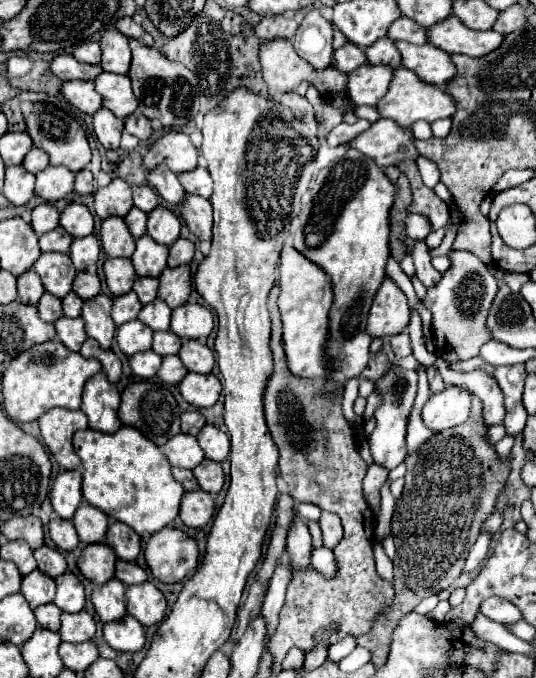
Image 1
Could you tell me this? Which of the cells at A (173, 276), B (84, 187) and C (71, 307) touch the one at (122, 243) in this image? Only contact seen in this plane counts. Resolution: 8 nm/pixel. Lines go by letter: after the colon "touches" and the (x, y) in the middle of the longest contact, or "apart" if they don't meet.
A: apart
B: apart
C: apart

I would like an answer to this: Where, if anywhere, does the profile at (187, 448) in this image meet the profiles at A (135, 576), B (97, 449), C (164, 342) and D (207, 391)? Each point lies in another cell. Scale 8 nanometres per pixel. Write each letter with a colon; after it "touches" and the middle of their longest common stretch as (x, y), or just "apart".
A: apart
B: touches (165, 456)
C: apart
D: apart

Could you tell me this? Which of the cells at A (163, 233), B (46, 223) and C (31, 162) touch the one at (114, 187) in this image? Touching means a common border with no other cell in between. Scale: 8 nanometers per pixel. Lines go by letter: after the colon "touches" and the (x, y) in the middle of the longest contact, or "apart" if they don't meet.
A: apart
B: apart
C: apart

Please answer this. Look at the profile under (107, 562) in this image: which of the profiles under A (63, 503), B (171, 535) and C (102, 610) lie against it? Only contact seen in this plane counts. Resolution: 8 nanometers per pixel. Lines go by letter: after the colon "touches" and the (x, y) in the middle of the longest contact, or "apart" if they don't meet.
A: apart
B: apart
C: touches (105, 582)

